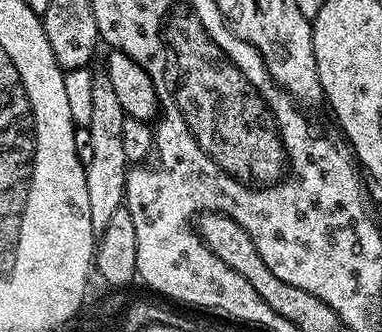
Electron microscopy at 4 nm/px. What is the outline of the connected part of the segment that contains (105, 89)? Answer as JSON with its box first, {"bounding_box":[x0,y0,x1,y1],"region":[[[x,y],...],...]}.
{"bounding_box":[85,72,129,232],"region":[[[99,72],[93,78],[93,114],[89,125],[93,136],[93,160],[85,167],[89,188],[89,220],[93,220],[96,232],[102,232],[109,225],[109,219],[117,208],[125,205],[127,197],[127,171],[129,163],[125,156],[121,132],[125,128],[127,115],[113,92],[106,72]]]}

